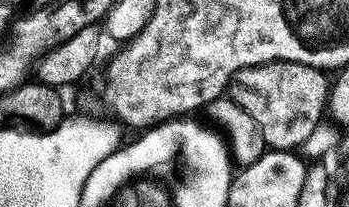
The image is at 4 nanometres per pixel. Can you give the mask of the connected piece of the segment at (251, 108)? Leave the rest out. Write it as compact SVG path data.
M268 62L262 66L236 70L229 79L227 98L243 108L251 120L255 120L268 149L293 152L304 147L305 142L322 125L321 114L323 118L327 110L330 85L326 71L316 70L307 64Z

